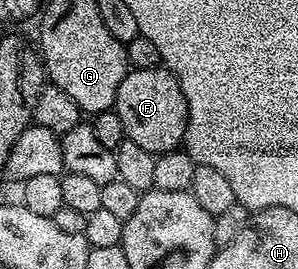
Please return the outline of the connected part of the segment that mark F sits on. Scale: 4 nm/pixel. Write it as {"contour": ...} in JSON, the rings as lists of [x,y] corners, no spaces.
{"contour":[[[164,65],[142,70],[130,69],[123,84],[119,84],[117,105],[119,120],[123,120],[123,132],[128,141],[147,148],[152,154],[166,154],[184,143],[187,132],[187,100],[179,80]]]}

